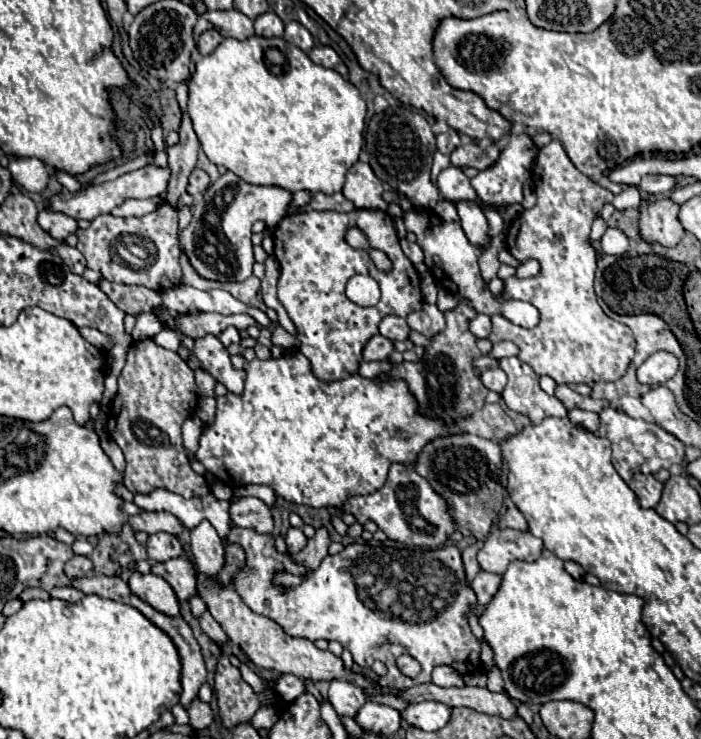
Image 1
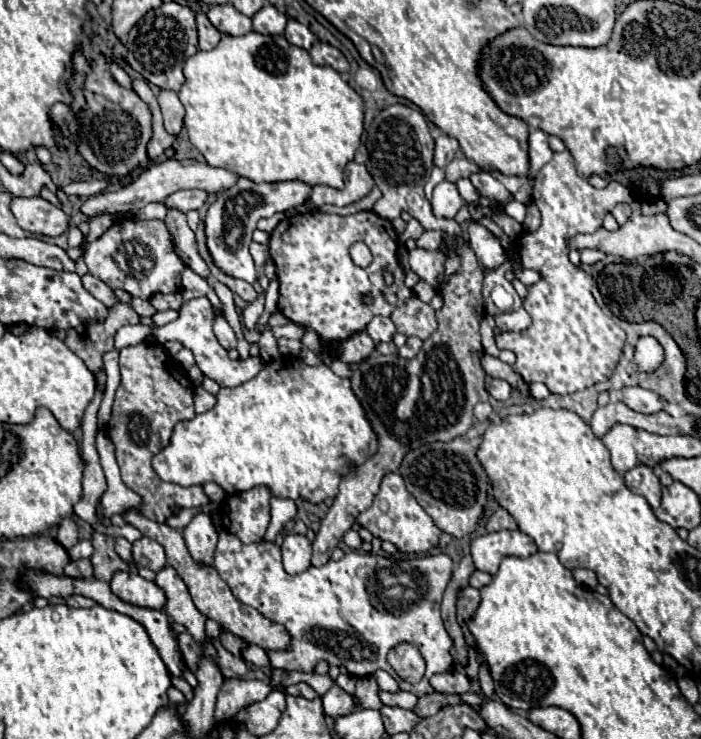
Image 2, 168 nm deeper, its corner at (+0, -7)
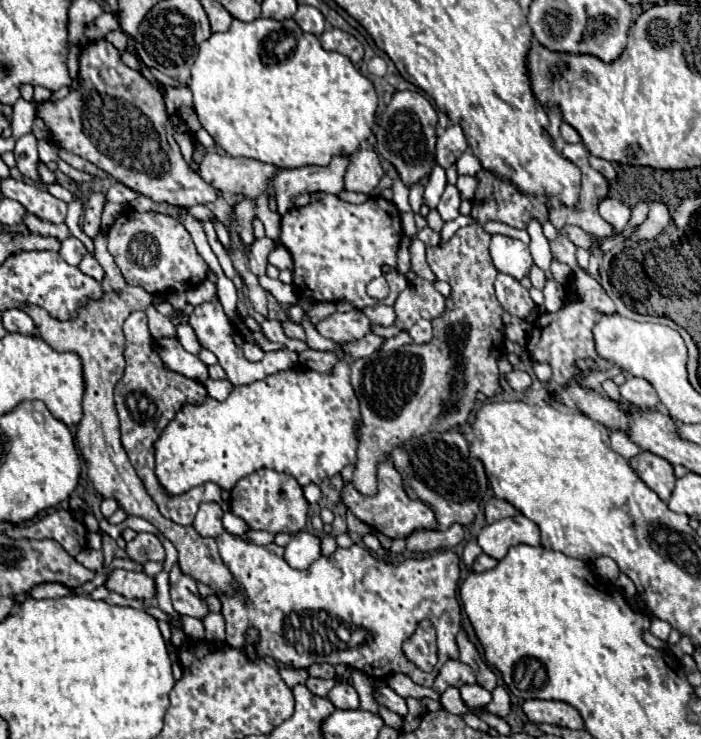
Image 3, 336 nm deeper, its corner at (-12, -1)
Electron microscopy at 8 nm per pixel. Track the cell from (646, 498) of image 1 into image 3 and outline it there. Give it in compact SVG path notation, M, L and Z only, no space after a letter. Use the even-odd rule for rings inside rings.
M642 451L630 459L630 467L662 501L670 499L676 477L674 477L672 465L666 459L650 451Z

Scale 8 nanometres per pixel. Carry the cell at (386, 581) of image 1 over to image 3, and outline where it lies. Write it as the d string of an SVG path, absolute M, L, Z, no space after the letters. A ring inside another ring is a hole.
M230 533L218 535L216 543L222 563L230 569L242 591L234 595L220 595L220 613L226 621L226 643L232 647L242 647L244 631L248 627L258 627L260 643L256 653L260 657L272 657L294 669L308 669L312 663L344 663L352 669L364 671L372 679L384 679L390 673L404 673L422 687L432 687L440 667L448 659L458 659L456 635L460 631L460 607L456 601L456 585L460 581L460 569L458 557L452 551L434 553L426 559L406 559L392 565L378 561L368 549L352 545L348 549L338 547L330 557L320 557L308 569L298 571L284 561L282 547L274 543L258 547L242 537L232 537ZM422 619L430 619L438 631L438 663L430 673L420 671L402 651L402 643L414 635L416 625Z

